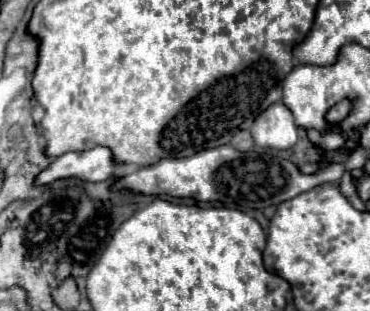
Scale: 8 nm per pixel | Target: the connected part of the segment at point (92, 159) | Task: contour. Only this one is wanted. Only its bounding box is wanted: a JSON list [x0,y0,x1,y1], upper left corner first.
[37,147,117,185]

